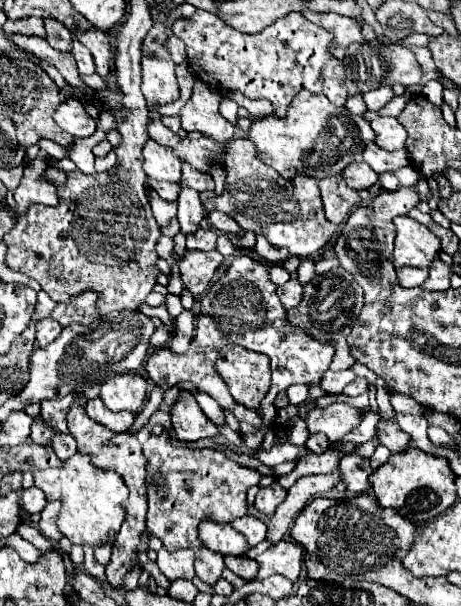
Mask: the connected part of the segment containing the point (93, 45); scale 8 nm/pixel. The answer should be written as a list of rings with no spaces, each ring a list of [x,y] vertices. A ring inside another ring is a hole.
[[[89,28],[85,32],[75,32],[73,38],[79,40],[91,52],[91,56],[95,60],[95,66],[97,66],[97,74],[101,78],[107,78],[111,58],[113,58],[109,36],[105,32],[101,32],[101,30],[97,30],[97,28]]]

